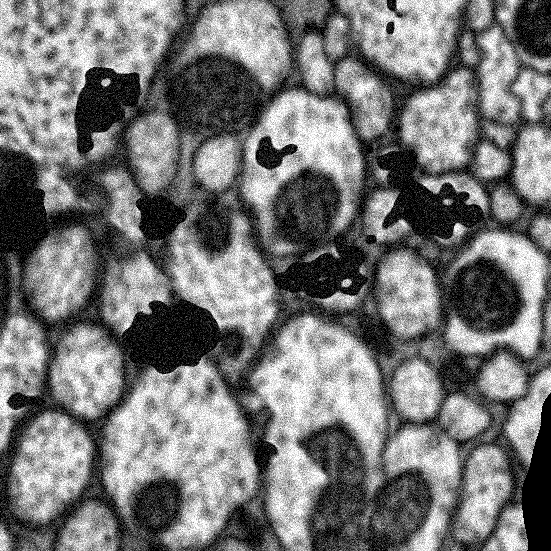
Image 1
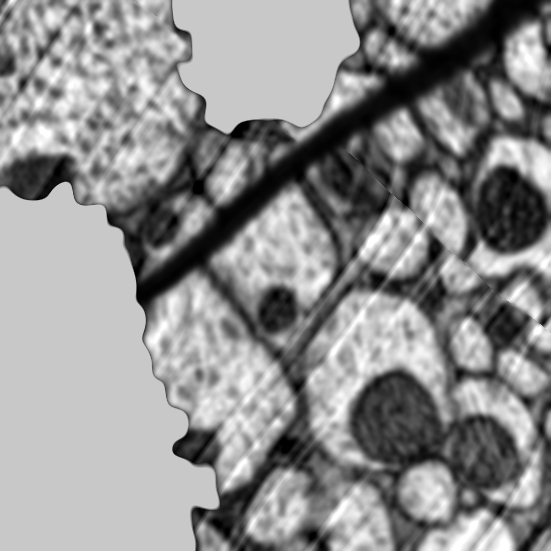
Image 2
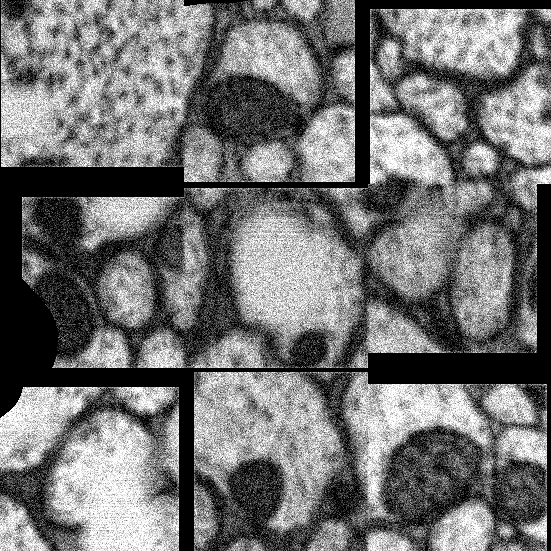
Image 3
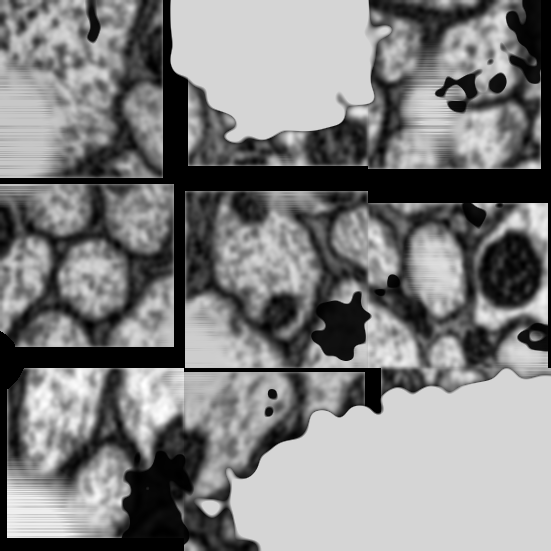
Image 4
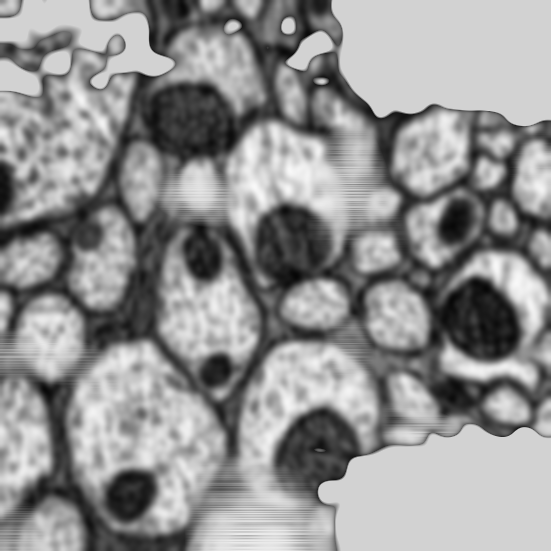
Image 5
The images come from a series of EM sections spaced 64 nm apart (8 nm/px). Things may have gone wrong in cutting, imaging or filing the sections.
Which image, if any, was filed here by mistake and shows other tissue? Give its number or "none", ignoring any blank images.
none

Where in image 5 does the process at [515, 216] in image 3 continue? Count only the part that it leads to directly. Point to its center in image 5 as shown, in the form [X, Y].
[421, 278]

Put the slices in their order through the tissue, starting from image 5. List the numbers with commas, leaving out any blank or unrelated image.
5, 2, 1, 4, 3

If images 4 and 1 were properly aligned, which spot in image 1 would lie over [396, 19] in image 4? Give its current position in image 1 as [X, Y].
[372, 74]

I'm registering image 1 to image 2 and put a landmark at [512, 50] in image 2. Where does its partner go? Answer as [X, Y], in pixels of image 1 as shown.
[526, 166]

